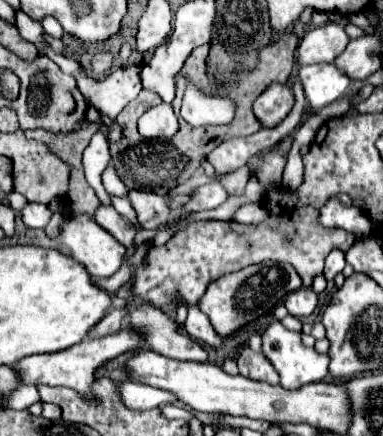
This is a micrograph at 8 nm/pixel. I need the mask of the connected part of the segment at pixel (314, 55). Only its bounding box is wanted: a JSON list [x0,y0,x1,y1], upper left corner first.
[297,22,349,64]

